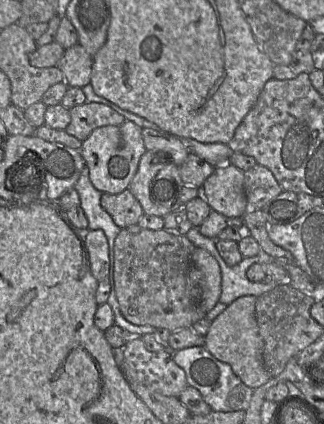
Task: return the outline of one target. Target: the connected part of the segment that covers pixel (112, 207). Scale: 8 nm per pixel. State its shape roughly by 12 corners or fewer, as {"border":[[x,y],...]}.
{"border":[[128,189],[102,193],[100,202],[121,229],[144,214]]}

